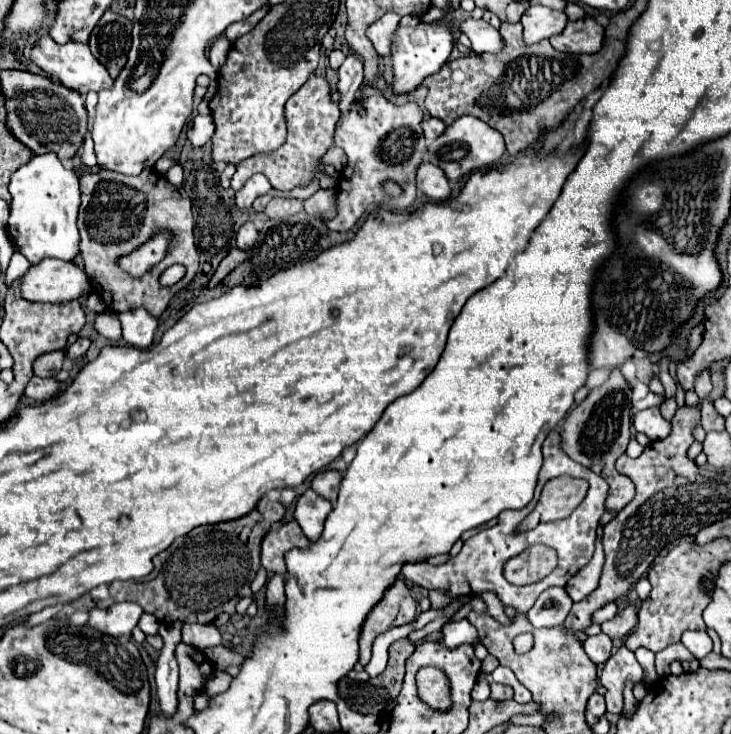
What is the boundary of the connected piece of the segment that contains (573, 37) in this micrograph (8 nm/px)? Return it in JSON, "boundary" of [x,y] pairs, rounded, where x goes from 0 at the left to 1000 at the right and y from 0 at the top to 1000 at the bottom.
{"boundary":[[[800,22],[795,27],[776,30],[770,44],[754,49],[751,57],[767,71],[814,74],[825,57],[825,38],[808,22]]]}

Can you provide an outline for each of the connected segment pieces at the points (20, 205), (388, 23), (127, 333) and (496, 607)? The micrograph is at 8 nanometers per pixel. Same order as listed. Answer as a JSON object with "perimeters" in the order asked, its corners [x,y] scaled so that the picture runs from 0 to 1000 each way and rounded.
{"perimeters":[[[[75,210],[45,213],[40,223],[29,226],[12,251],[15,262],[15,294],[12,294],[12,322],[18,324],[23,341],[40,357],[56,357],[59,351],[81,351],[89,357],[100,357],[108,346],[108,313],[105,313],[105,292],[108,292],[108,240],[103,232],[92,232],[86,221]]],[[[529,16],[518,27],[513,27],[499,44],[517,74],[527,80],[535,78],[535,52],[546,27],[549,22],[543,22],[540,16]]],[[[176,422],[163,428],[168,444],[168,463],[187,474],[204,474],[215,450],[215,436],[201,422]]],[[[666,807],[666,834],[669,834],[677,845],[683,845],[683,847],[688,847],[688,850],[696,850],[696,847],[699,847],[699,842],[691,839],[691,828],[688,828],[685,817],[683,817],[680,812],[674,812],[672,807]]]]}

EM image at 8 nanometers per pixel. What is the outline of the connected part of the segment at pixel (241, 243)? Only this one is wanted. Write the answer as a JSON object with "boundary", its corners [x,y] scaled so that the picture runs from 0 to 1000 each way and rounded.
{"boundary":[[[335,302],[327,316],[324,316],[324,338],[327,341],[341,341],[352,327],[352,313],[343,302]]]}

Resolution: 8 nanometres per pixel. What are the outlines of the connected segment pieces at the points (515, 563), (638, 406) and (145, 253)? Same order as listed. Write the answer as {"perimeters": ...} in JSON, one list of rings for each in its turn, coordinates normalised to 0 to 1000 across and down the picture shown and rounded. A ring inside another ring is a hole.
{"perimeters":[[[[732,741],[691,768],[691,787],[699,796],[729,796],[746,787],[762,768],[756,747]]],[[[885,537],[880,545],[869,548],[866,550],[866,559],[874,561],[874,559],[882,559],[882,556],[893,556],[893,553],[902,553],[904,550],[904,542],[899,537]]],[[[228,316],[212,319],[198,335],[193,335],[182,346],[166,351],[166,365],[182,376],[198,373],[198,368],[204,368],[207,362],[212,362],[223,354],[223,349],[228,343],[231,324],[234,324],[234,319],[228,319]]]]}

